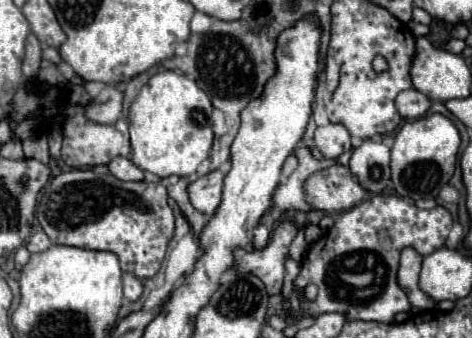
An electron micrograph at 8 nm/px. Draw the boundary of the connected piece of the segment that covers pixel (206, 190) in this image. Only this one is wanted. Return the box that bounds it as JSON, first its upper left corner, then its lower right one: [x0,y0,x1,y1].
[189,170,225,218]

